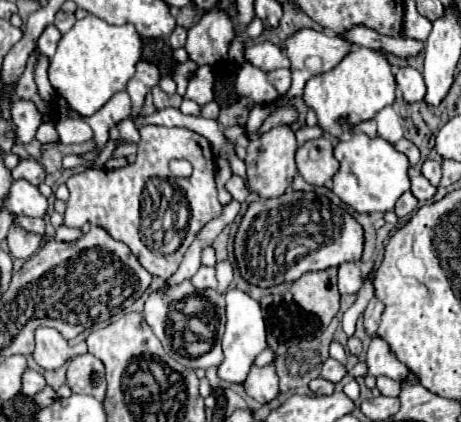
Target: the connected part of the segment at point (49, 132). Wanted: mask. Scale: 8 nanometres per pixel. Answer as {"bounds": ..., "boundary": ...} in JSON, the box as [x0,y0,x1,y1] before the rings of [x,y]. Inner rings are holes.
{"bounds":[35,121,57,143],"boundary":[[[47,121],[43,123],[39,129],[37,129],[37,135],[35,139],[39,143],[47,143],[47,141],[57,141],[57,131],[55,131],[55,123],[53,121]]]}

